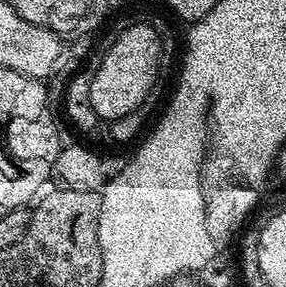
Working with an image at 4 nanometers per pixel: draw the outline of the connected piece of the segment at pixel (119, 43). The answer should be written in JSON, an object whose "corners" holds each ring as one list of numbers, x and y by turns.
{"corners":[[147,23,127,27,111,43,111,48,100,58,100,67,91,75,89,101,105,121,120,119,144,106,159,79,159,54,163,47,159,35]]}

